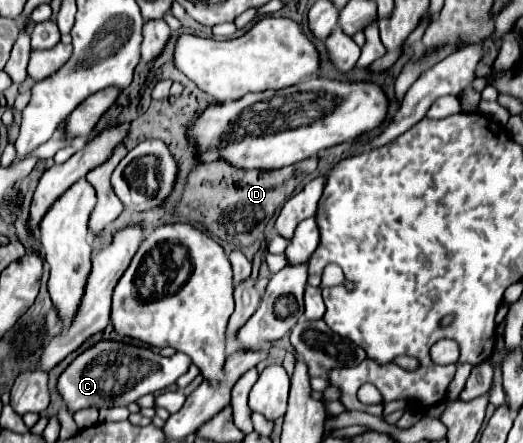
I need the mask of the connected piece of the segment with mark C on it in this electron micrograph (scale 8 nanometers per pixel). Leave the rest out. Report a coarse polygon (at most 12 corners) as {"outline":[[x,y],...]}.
{"outline":[[101,341],[59,377],[71,413],[129,405],[187,373],[185,353]]}

